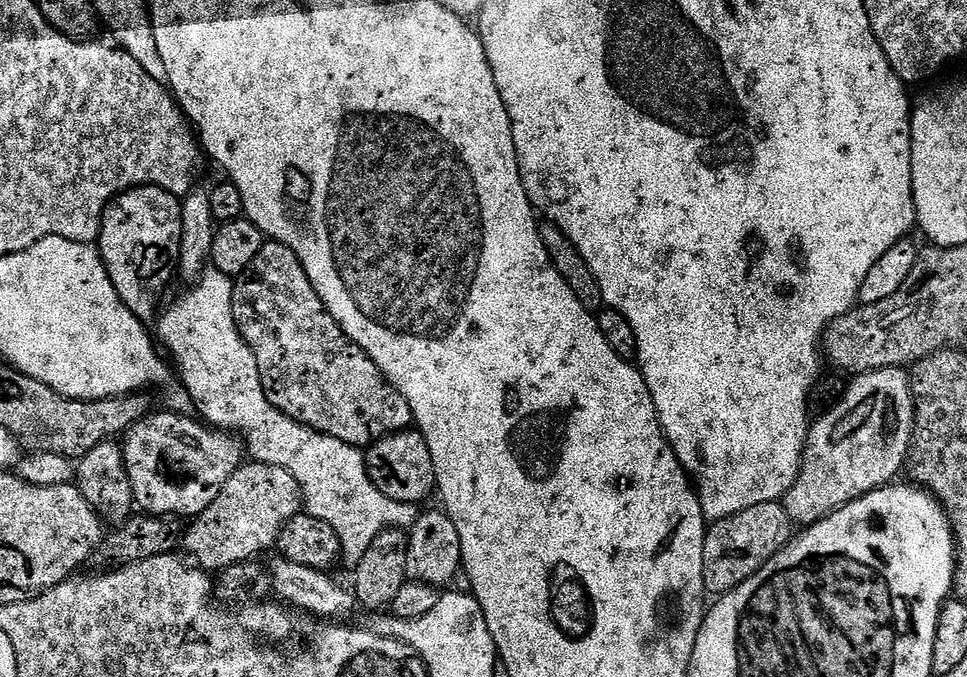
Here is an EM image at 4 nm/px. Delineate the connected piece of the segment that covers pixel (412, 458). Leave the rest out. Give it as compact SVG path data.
M415 430L383 436L367 449L364 461L368 467L368 477L374 482L374 486L378 486L384 499L393 500L398 505L420 504L435 489L436 471L430 452L422 434Z

